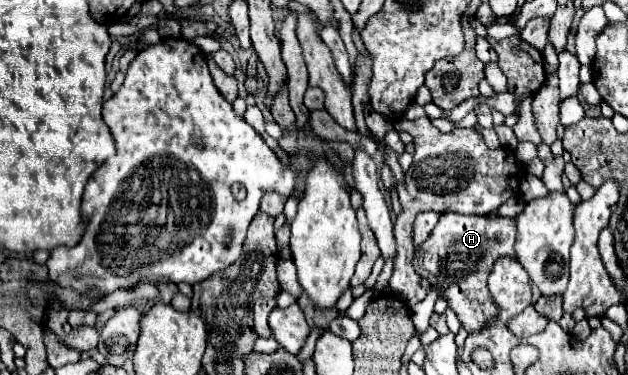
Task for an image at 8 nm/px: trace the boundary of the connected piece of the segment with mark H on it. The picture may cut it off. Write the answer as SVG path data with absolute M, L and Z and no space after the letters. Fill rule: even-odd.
M443 213L437 227L429 235L429 239L417 249L437 249L437 253L415 253L421 261L439 261L443 257L443 283L449 285L451 281L451 299L449 307L457 313L459 321L465 325L469 333L481 329L485 319L495 317L495 303L491 301L491 293L487 289L487 277L491 273L491 265L497 257L509 255L513 257L513 243L515 243L515 223L513 219L487 219L479 215L457 215L457 213ZM451 261L451 279L445 263Z

